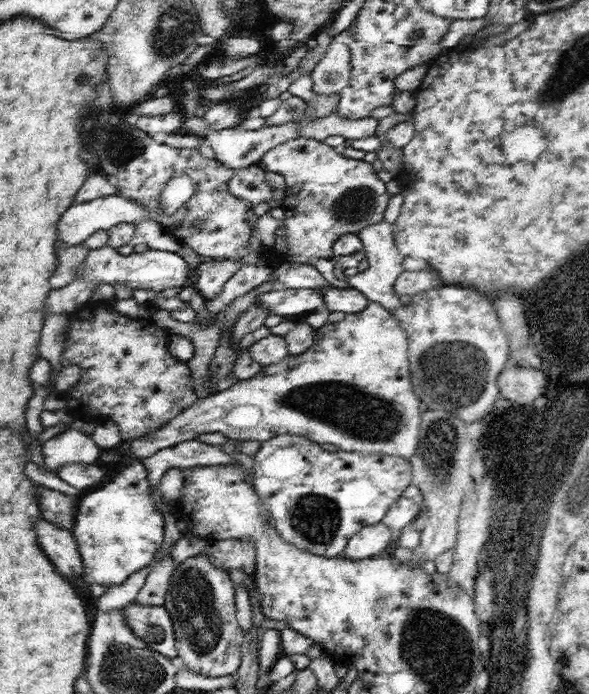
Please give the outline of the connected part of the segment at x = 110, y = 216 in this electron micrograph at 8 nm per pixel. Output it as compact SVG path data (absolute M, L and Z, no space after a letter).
M118 194L90 202L75 202L60 219L59 238L74 246L99 230L109 231L117 224L133 223L142 217L149 217L142 206Z

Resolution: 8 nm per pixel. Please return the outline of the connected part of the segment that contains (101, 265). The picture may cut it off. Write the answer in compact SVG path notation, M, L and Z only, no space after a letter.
M108 244L100 248L89 249L87 257L82 264L81 272L68 286L61 289L53 289L50 296L50 311L70 312L71 314L84 306L91 304L91 296L96 287L108 284L114 286L124 286L132 290L140 288L151 289L160 294L163 290L178 288L182 290L186 280L190 277L190 271L195 262L188 261L179 253L165 250L152 249L146 252L133 252L127 256L120 254L115 248Z

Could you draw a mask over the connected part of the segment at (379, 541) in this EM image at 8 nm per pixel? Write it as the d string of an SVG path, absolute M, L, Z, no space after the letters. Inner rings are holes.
M382 523L363 528L358 535L349 540L342 558L356 562L382 557L386 548L390 546L390 538L390 529Z

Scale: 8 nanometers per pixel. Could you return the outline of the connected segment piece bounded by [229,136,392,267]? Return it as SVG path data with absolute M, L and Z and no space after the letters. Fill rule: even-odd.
M295 136L290 140L276 144L274 148L269 148L268 152L264 152L254 165L235 171L235 175L229 182L230 192L249 205L269 201L272 197L272 191L266 183L264 172L277 172L284 176L287 182L284 205L282 206L285 209L286 219L286 267L315 267L313 264L317 260L331 260L335 254L335 244L344 235L358 235L364 228L376 226L376 224L385 221L385 212L392 198L386 191L386 183L378 177L372 164L364 159L356 160L344 157L340 150L336 150L325 141Z

